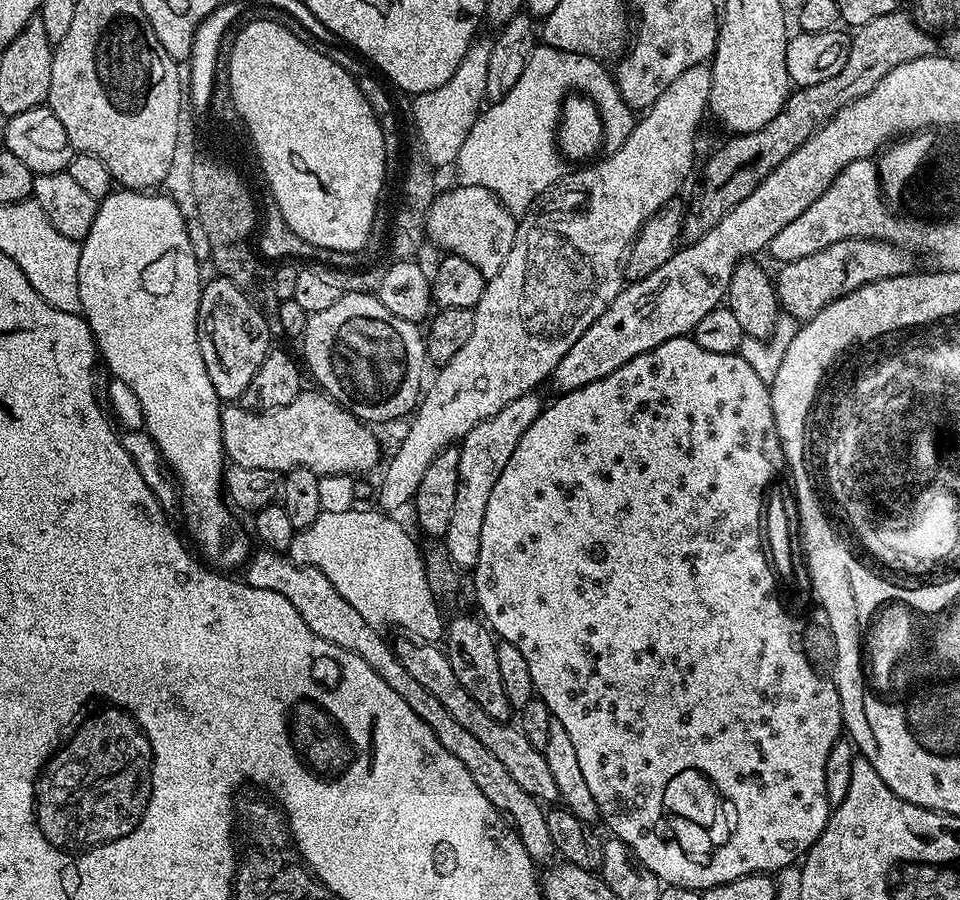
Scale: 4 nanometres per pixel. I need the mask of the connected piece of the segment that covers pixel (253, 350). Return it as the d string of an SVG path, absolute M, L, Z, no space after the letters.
M215 278L203 285L198 306L198 342L202 350L202 362L206 362L206 374L214 382L214 390L221 401L236 402L250 386L250 378L262 366L270 351L268 323L259 308L234 282Z

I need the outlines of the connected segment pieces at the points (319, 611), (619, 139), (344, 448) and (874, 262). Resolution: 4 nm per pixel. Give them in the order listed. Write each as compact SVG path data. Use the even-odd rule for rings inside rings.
M259 551L251 553L243 569L245 572L242 572L243 579L258 590L274 590L274 594L282 594L282 598L286 598L286 602L290 602L290 606L294 606L294 610L302 614L302 622L306 622L306 626L310 626L310 630L314 630L318 638L326 638L326 642L350 654L358 654L358 658L362 658L362 662L366 662L366 666L370 666L370 670L374 670L374 674L378 674L378 678L382 678L382 682L386 682L386 686L390 686L394 694L401 696L406 701L406 706L410 706L410 710L414 710L414 714L418 714L418 718L426 722L430 730L434 730L438 742L442 742L442 746L446 746L446 750L454 754L454 758L458 758L462 766L466 766L466 771L470 773L470 778L474 778L478 790L482 790L488 801L510 821L516 837L520 839L522 846L526 846L526 854L530 854L536 862L548 859L551 861L554 849L541 801L526 794L526 790L522 790L522 786L518 786L518 782L510 778L506 766L502 766L502 762L498 762L498 758L494 758L494 754L490 754L490 750L486 750L486 746L482 746L482 742L478 742L478 738L474 738L470 730L458 726L458 722L450 718L446 706L442 706L442 702L438 702L438 698L434 698L434 694L430 694L430 690L426 690L422 682L409 674L406 666L402 666L402 662L396 657L393 645L387 644L380 637L383 635L372 628L370 622L366 622L366 618L362 618L362 614L358 614L358 610L354 610L354 606L350 606L350 602L346 602L342 594L338 594L338 590L334 590L330 578L326 578L322 570L295 564L287 555L279 552Z
M537 43L526 62L526 70L522 70L522 78L510 86L510 94L489 103L476 117L470 134L466 134L454 165L457 181L490 190L513 216L523 216L536 197L565 175L556 129L560 109L573 94L583 94L595 102L604 127L604 144L609 149L622 146L632 132L634 112L622 98L613 73L600 64L603 63L597 57Z
M301 390L286 406L278 406L274 410L252 412L243 406L228 406L221 411L222 446L224 455L238 466L250 466L283 474L291 468L305 468L315 472L317 476L342 476L345 474L368 474L380 460L380 444L365 421L360 420L344 405L333 400L327 392Z
M850 238L842 242L834 242L826 246L826 250L818 250L809 256L799 256L796 260L787 261L780 273L775 273L776 298L781 309L787 315L795 316L797 321L805 322L816 316L828 303L834 302L840 296L848 295L859 287L874 283L882 278L902 276L913 267L913 253L907 247L891 240L867 240L866 238Z

